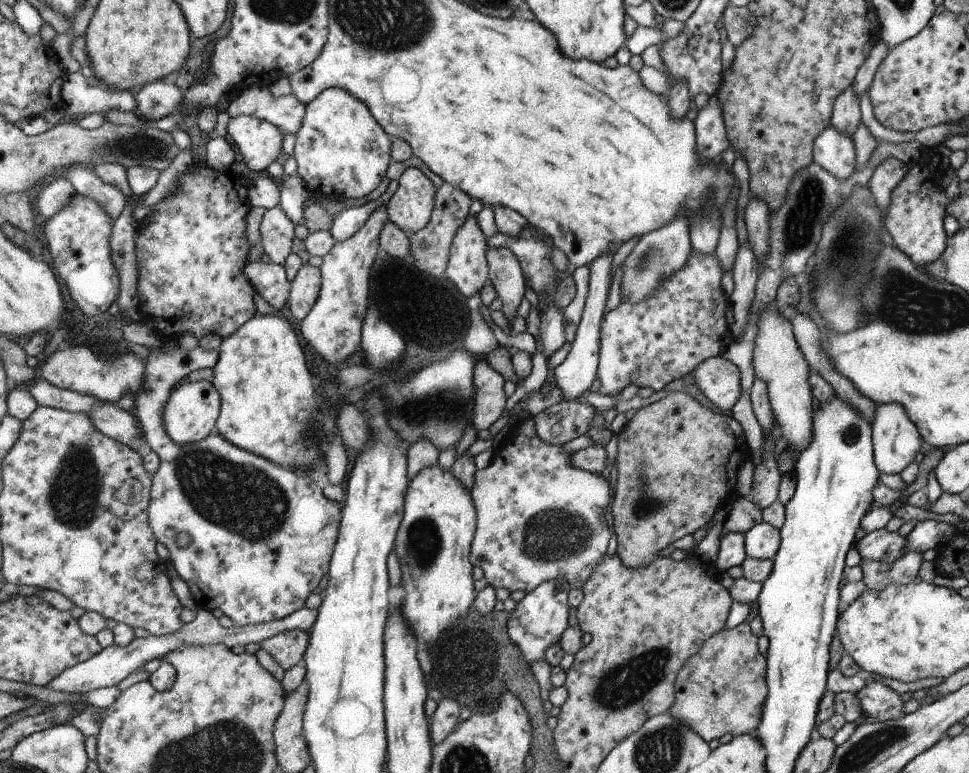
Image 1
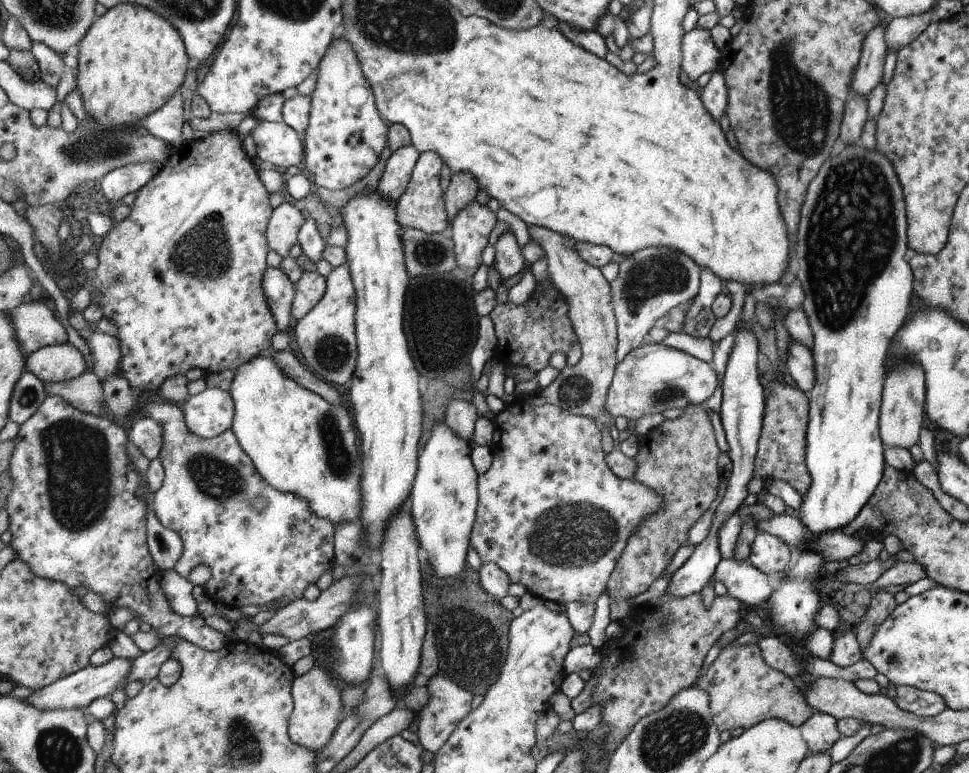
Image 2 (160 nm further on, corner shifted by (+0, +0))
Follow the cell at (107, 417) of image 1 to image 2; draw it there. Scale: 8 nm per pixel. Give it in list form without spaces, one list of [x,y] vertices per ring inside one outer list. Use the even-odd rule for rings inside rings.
[[[138,417],[128,426],[128,438],[145,456],[154,460],[163,448],[163,426],[154,417]]]

